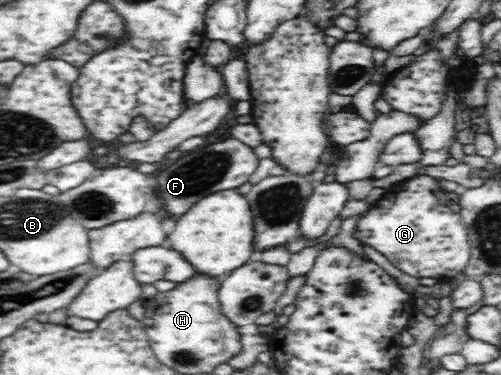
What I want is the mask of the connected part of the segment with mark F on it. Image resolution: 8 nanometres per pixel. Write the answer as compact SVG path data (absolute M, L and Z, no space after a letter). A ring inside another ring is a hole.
M230 137L208 146L201 145L193 151L182 154L178 159L164 165L155 175L154 197L160 204L154 215L168 225L166 212L170 216L183 215L195 202L206 198L210 193L236 189L249 180L256 171L259 159L253 148L238 139Z

